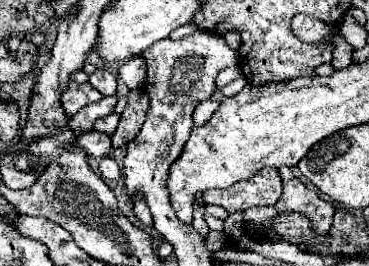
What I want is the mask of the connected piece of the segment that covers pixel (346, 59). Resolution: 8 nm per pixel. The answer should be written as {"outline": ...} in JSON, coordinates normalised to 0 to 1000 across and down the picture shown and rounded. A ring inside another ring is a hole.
{"outline":[[[919,128],[905,143],[908,184],[897,241],[908,263],[935,256],[954,237],[957,180],[932,150],[932,139]]]}

